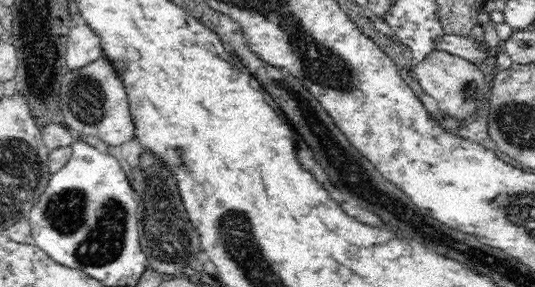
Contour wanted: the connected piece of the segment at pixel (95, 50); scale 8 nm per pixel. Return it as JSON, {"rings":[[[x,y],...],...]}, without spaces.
{"rings":[[[86,23],[74,24],[66,48],[68,69],[77,70],[102,56],[100,35],[97,35]]]}

